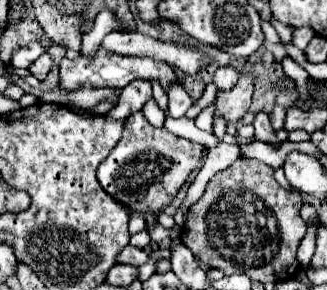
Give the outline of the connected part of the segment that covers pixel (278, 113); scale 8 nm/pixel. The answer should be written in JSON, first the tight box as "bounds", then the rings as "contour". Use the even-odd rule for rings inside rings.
{"bounds":[270,105,287,131],"contour":[[[278,105],[274,107],[273,112],[270,116],[270,121],[275,131],[283,128],[286,111],[287,108]]]}

